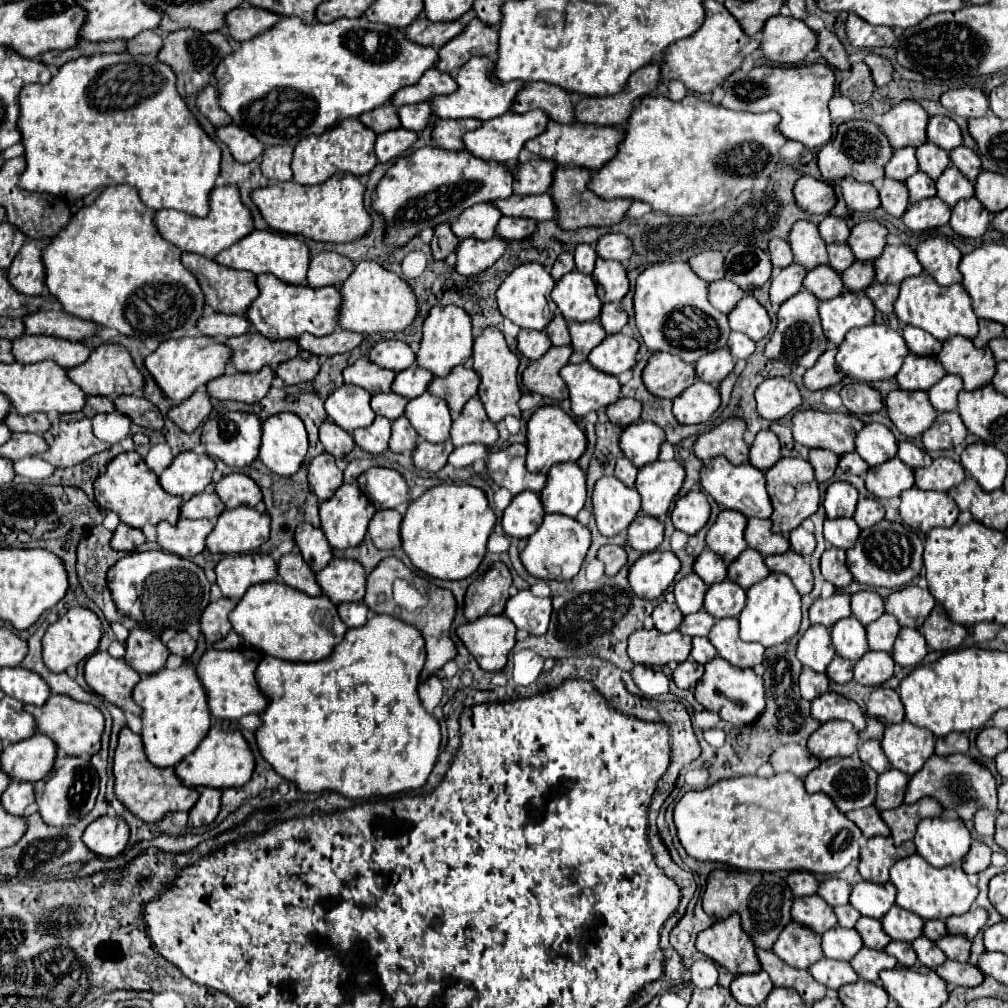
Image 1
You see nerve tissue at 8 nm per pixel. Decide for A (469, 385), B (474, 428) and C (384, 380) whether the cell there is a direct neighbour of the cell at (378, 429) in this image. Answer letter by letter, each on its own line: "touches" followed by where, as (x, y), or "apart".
A: apart
B: apart
C: apart

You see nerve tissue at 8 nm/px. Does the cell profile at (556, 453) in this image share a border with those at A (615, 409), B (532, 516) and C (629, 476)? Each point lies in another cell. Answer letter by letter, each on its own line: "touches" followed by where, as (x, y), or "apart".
A: apart
B: apart
C: apart

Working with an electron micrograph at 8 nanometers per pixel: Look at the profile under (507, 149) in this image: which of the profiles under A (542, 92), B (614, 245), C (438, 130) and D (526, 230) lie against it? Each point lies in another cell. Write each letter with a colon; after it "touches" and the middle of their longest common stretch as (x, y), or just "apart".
A: touches (532, 110)
B: apart
C: touches (467, 132)
D: apart

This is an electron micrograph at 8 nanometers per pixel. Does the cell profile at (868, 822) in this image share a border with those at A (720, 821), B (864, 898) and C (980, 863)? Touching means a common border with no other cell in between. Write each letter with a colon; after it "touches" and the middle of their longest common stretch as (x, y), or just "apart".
A: touches (855, 824)
B: apart
C: apart

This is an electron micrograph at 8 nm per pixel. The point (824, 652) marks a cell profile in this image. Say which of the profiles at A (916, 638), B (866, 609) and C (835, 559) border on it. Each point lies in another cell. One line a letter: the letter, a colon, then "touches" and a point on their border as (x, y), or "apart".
A: apart
B: apart
C: apart

